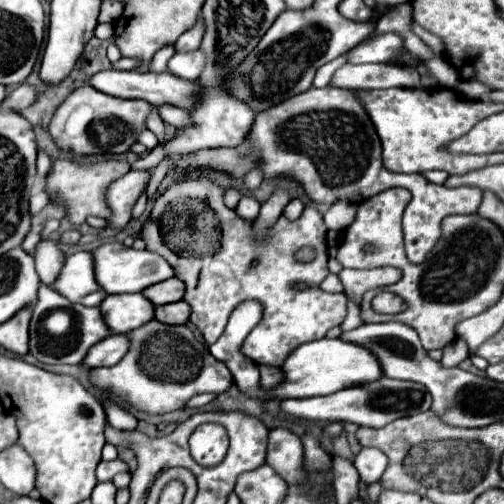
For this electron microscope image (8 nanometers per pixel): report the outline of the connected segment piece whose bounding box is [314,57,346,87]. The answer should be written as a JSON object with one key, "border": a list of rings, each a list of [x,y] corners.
{"border":[[[338,57],[338,59],[334,59],[334,61],[326,63],[326,65],[322,65],[322,67],[316,71],[314,87],[326,87],[326,85],[330,85],[332,73],[334,73],[338,67],[342,67],[344,63],[346,63],[346,59],[344,59],[344,57]]]}

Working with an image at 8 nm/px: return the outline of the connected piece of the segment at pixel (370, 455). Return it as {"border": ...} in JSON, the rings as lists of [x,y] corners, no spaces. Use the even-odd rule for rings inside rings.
{"border":[[[362,447],[362,451],[354,457],[354,467],[358,469],[360,479],[366,485],[376,483],[382,477],[386,465],[388,465],[388,457],[372,447]]]}

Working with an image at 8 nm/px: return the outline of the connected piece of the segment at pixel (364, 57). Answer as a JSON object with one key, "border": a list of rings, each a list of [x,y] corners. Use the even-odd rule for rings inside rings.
{"border":[[[384,33],[356,45],[346,53],[346,57],[348,57],[348,63],[352,64],[392,63],[396,61],[402,47],[404,43],[396,33]]]}

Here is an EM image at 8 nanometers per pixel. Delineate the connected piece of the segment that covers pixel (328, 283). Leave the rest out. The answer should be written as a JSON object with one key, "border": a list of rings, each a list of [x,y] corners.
{"border":[[[330,273],[320,284],[320,289],[326,293],[342,293],[342,283],[337,274]]]}

